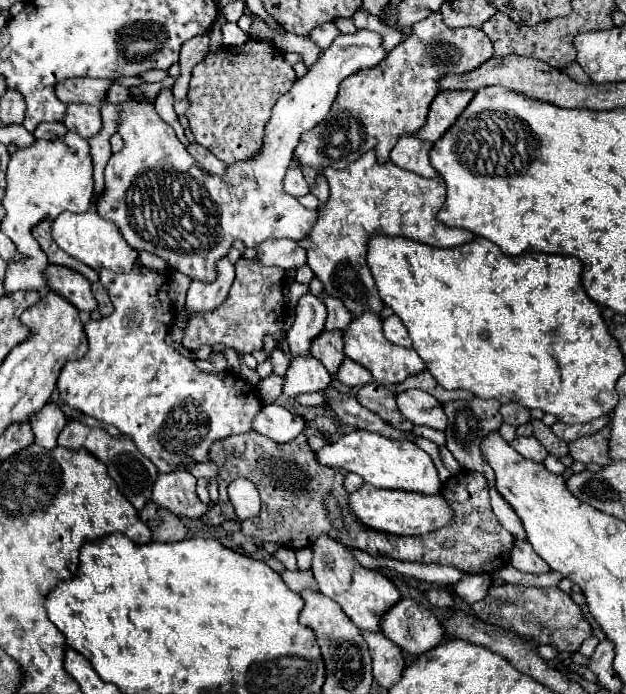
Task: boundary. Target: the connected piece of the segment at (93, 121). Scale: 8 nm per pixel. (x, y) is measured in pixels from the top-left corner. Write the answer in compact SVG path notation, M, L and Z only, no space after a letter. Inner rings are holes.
M69 104L63 124L67 126L67 130L77 132L85 140L89 140L95 134L99 134L99 130L103 126L99 108L89 106L89 104Z

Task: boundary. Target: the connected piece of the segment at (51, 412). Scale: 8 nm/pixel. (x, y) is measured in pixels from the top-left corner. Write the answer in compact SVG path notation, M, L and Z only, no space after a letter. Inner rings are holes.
M47 404L45 408L41 408L37 414L31 416L29 420L33 434L35 434L35 444L53 450L57 446L57 436L59 432L65 428L67 418L65 414L59 410L59 406L55 404Z

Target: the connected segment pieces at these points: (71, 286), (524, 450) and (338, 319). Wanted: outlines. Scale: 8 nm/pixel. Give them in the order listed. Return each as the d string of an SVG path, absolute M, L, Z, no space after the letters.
M49 264L45 270L45 276L47 276L47 286L57 294L65 296L79 310L83 312L97 310L97 300L93 298L93 292L91 292L91 282L85 280L79 272Z
M531 436L531 438L515 438L511 442L511 446L521 454L525 456L527 460L533 460L533 462L543 462L547 458L547 450Z
M323 296L323 302L327 306L327 326L325 326L325 330L345 332L349 328L349 322L353 320L349 310L343 306L341 300L331 298L331 296Z

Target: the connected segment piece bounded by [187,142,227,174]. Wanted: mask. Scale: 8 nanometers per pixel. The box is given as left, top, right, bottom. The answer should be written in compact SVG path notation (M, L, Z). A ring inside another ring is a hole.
M193 142L193 144L189 144L189 154L199 162L199 166L205 170L205 172L209 172L209 174L225 174L225 164L221 164L221 160L219 158L215 158L209 150L205 150L205 146L201 146L201 144L197 144L197 142Z

